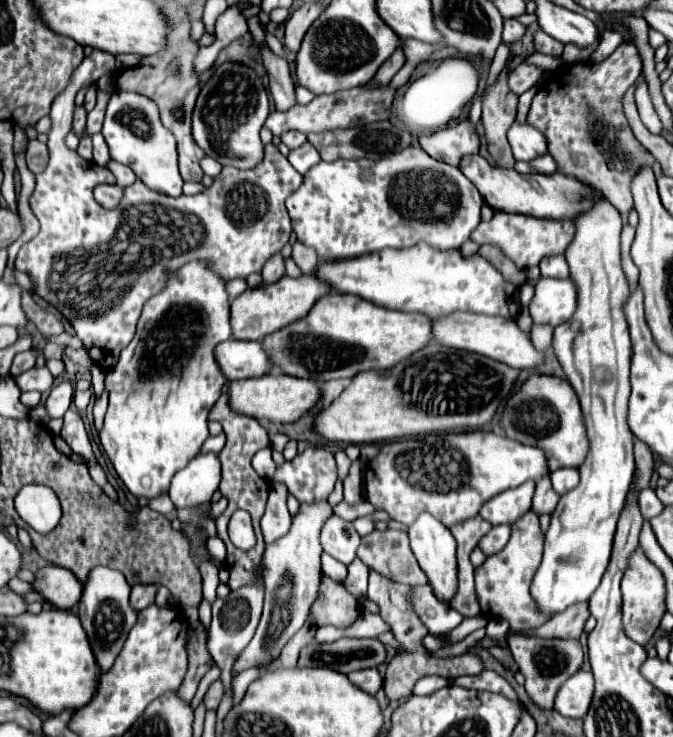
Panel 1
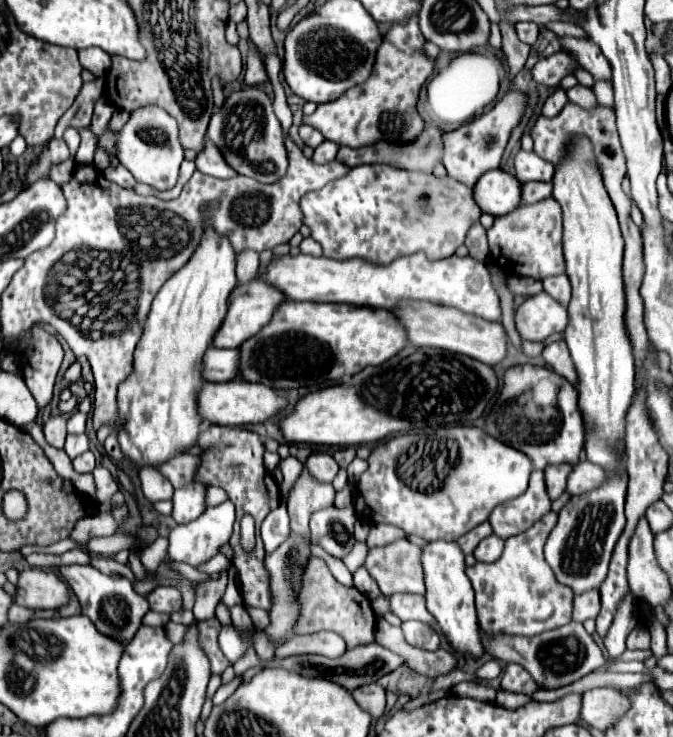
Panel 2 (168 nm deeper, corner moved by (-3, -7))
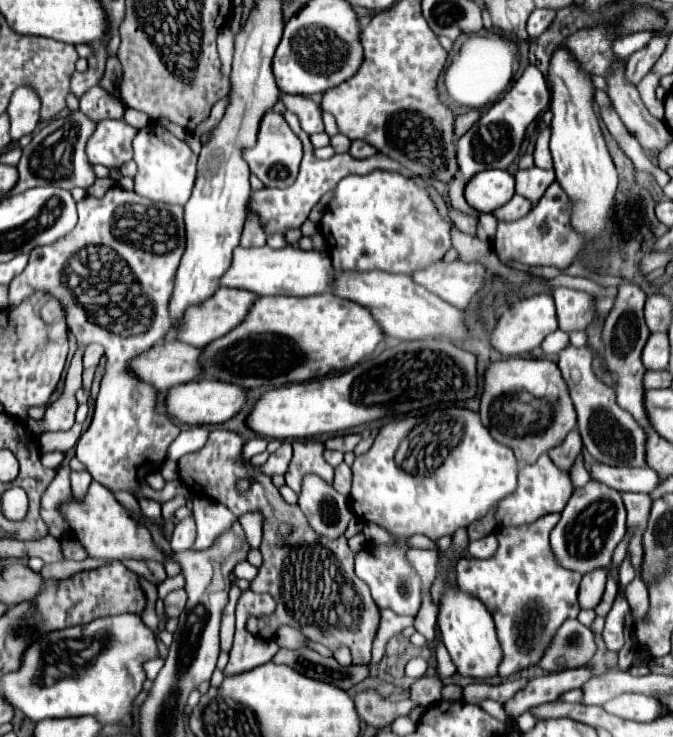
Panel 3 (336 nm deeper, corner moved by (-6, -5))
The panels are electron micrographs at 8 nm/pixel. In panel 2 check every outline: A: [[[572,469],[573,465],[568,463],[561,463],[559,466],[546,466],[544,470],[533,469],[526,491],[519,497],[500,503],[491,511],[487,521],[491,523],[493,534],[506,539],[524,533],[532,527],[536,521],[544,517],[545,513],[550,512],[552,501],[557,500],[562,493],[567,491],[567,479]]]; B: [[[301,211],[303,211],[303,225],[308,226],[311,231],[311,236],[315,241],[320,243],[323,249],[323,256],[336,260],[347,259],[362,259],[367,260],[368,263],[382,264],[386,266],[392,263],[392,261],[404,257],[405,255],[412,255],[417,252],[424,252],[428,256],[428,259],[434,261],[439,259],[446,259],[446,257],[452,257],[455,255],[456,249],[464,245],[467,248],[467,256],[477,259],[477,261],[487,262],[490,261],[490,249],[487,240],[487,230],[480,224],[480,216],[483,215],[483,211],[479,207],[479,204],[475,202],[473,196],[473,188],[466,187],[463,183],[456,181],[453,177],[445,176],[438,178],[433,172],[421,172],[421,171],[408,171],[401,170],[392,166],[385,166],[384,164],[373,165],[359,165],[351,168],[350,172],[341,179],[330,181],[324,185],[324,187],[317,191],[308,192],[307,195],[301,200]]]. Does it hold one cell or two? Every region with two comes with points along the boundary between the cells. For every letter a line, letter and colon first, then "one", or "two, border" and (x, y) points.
A: two, border (543, 470), (546, 492), (552, 500)
B: two, border (478, 221), (476, 220), (469, 227), (463, 244)

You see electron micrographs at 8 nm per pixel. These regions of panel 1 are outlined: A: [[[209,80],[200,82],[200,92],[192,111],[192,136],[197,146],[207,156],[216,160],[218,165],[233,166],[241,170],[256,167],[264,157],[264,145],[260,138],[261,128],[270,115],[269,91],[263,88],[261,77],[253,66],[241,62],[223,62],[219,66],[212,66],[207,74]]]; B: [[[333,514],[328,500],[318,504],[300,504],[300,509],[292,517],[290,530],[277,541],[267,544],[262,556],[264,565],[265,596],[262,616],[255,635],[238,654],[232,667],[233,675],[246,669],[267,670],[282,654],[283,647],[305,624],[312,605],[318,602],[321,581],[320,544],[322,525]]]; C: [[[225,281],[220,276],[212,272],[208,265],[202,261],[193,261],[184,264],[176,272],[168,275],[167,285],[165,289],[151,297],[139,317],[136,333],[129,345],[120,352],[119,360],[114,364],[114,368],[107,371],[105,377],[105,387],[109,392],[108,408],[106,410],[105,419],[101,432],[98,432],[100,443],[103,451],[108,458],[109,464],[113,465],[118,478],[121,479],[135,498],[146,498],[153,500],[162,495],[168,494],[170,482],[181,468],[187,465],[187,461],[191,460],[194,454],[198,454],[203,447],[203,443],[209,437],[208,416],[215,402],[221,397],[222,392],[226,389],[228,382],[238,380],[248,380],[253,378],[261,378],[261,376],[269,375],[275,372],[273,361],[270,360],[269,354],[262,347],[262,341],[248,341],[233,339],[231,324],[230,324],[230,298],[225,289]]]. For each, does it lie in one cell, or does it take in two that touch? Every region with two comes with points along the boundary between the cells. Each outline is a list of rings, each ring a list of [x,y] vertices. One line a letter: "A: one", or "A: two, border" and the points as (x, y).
A: one
B: one
C: two, border (232, 339), (226, 339), (218, 344), (214, 352), (218, 367), (228, 381)

